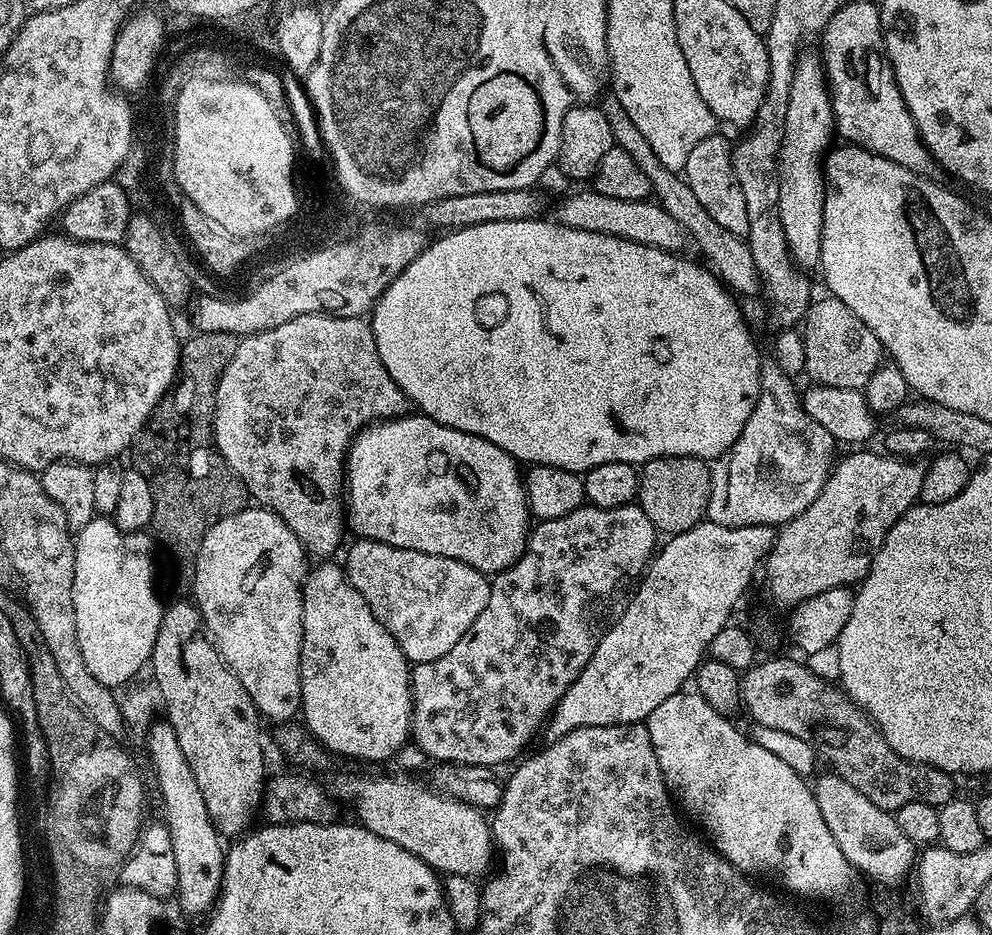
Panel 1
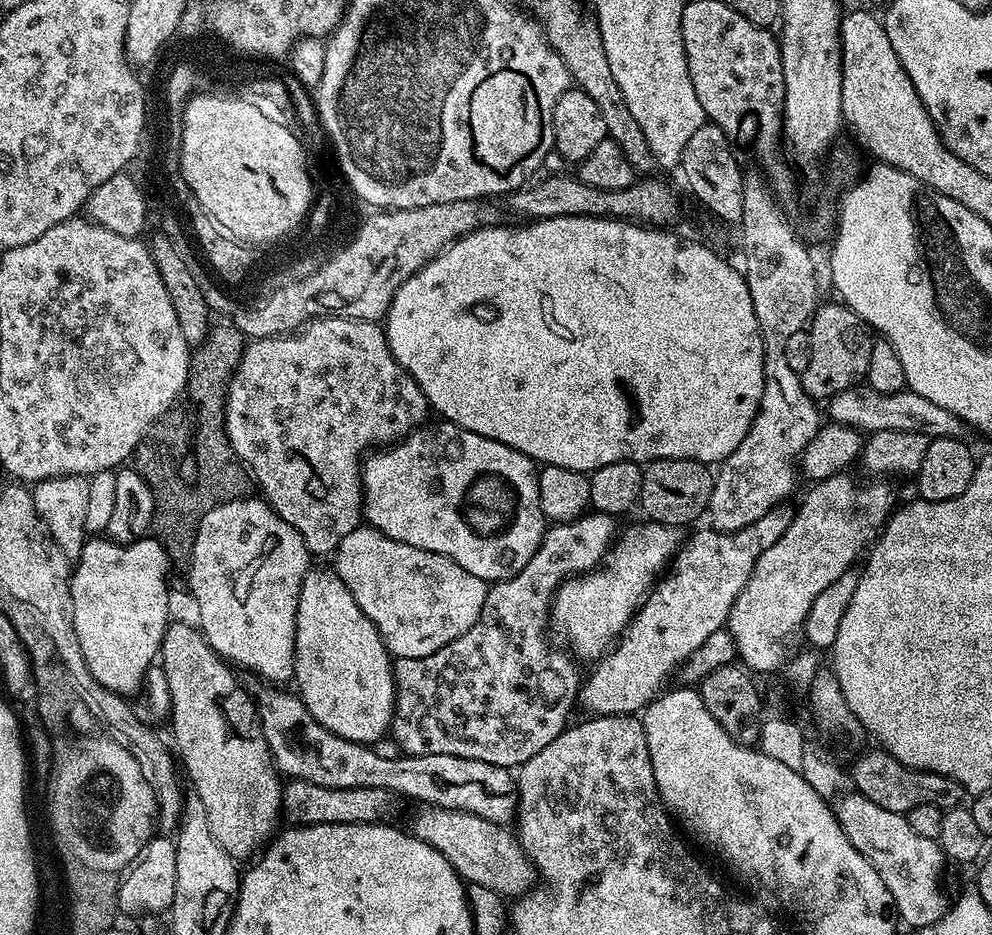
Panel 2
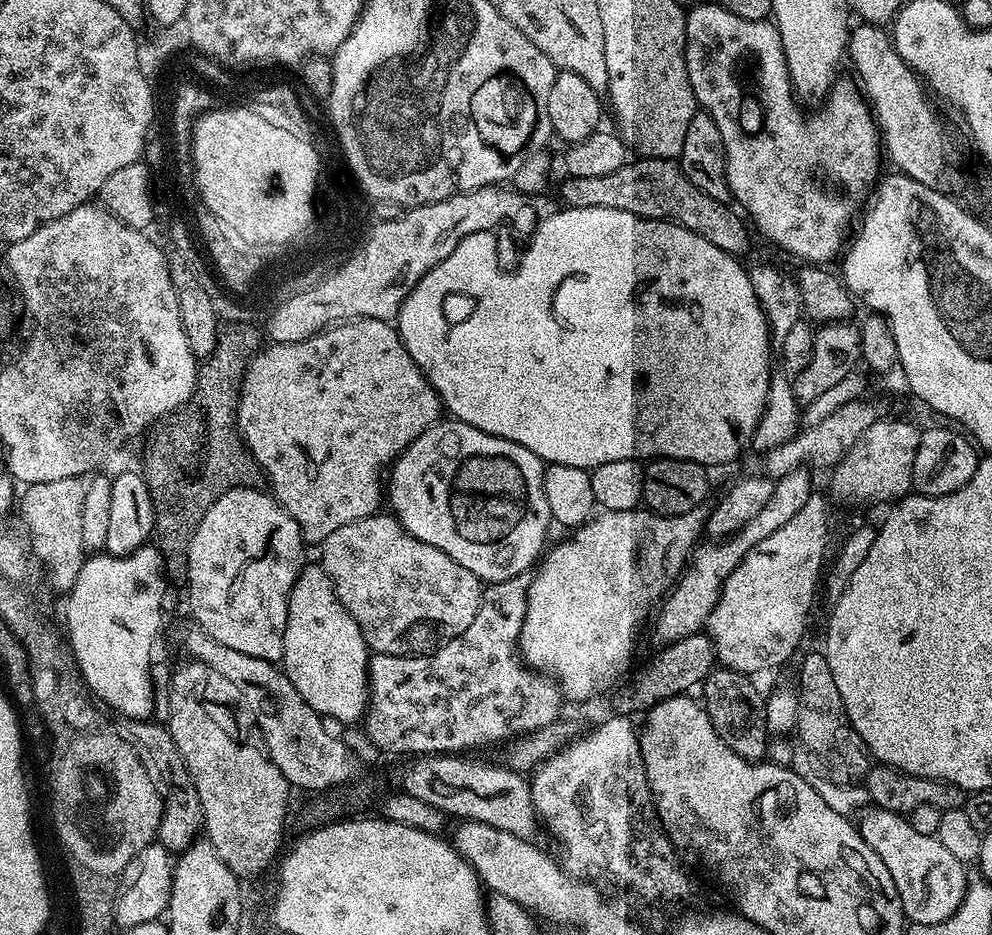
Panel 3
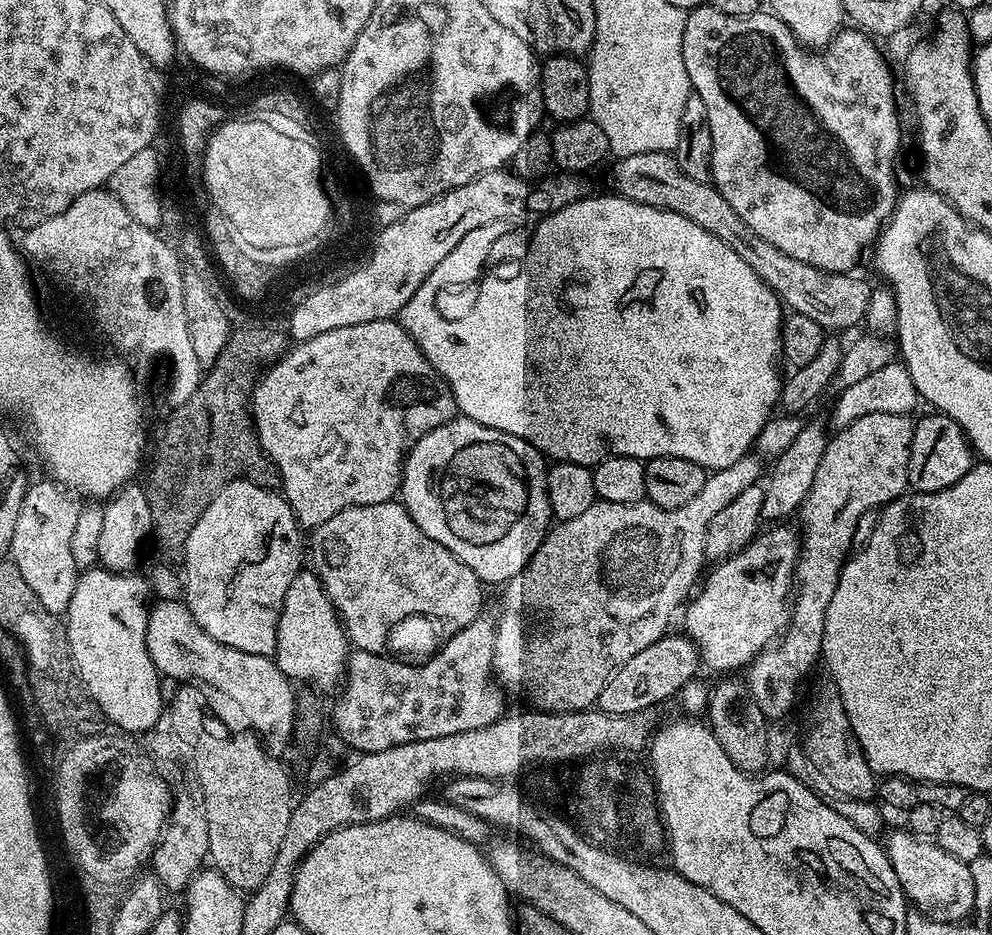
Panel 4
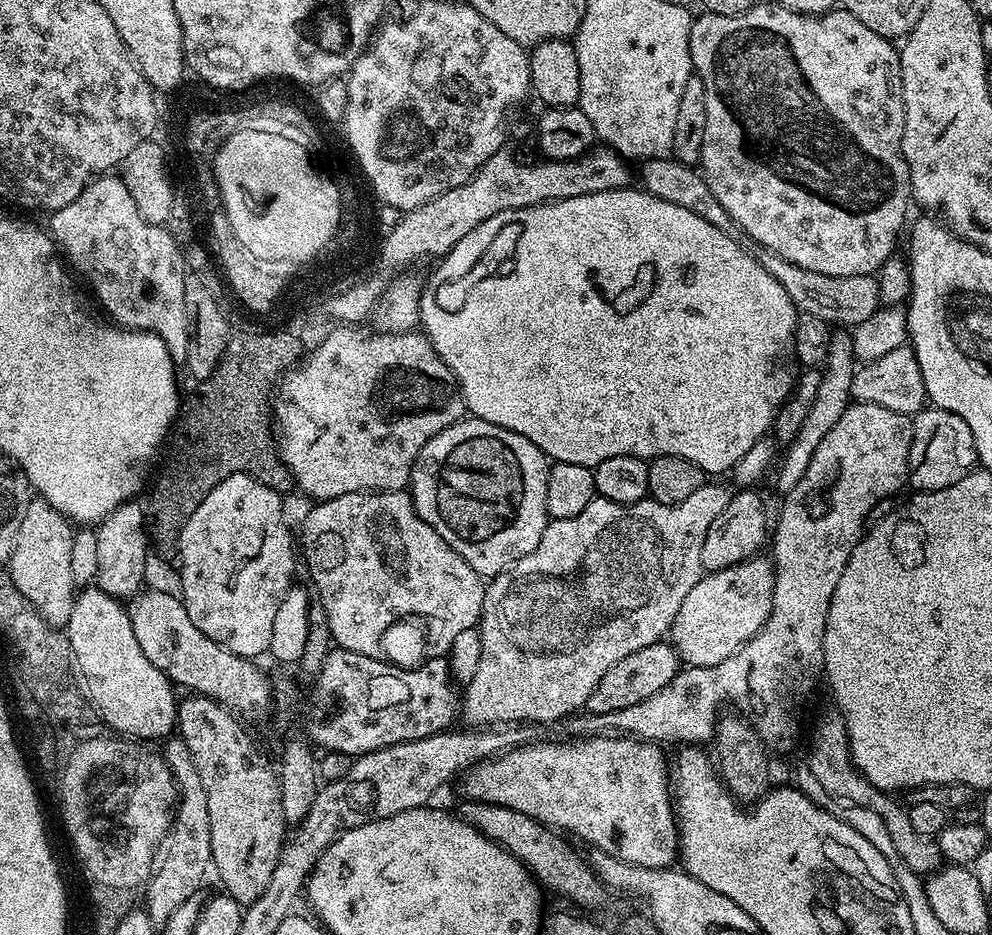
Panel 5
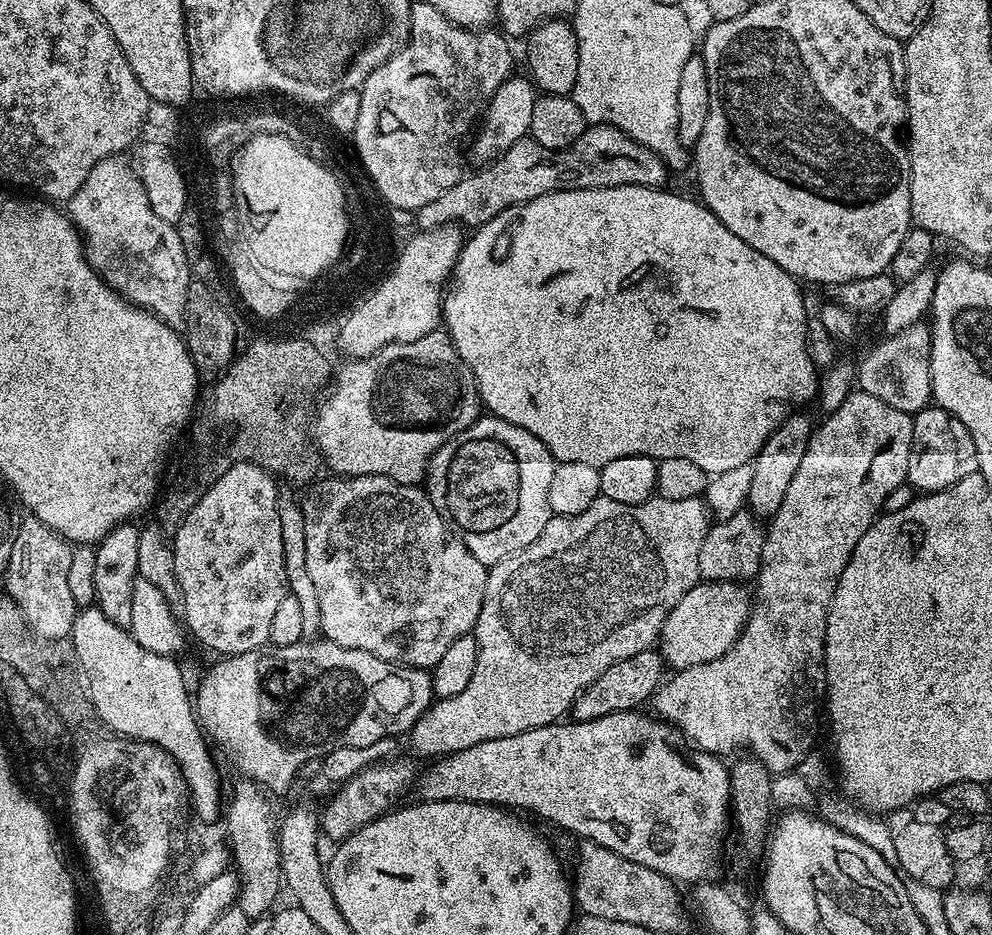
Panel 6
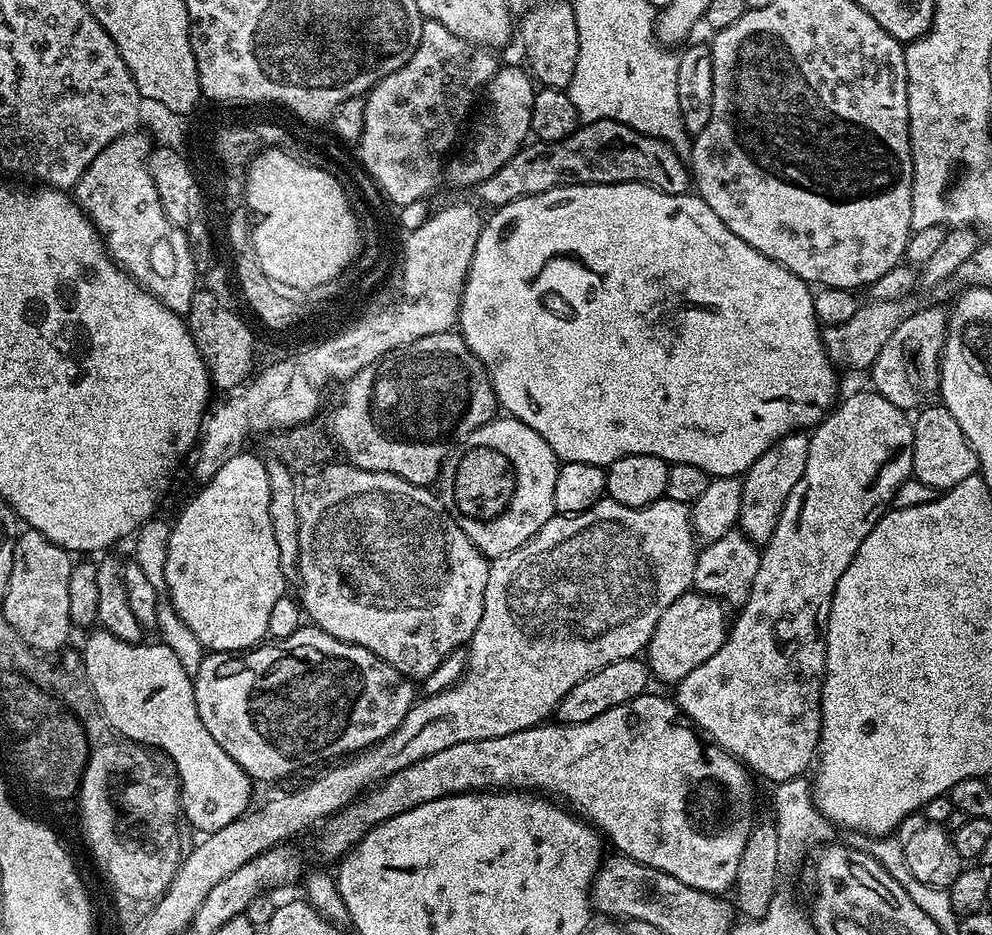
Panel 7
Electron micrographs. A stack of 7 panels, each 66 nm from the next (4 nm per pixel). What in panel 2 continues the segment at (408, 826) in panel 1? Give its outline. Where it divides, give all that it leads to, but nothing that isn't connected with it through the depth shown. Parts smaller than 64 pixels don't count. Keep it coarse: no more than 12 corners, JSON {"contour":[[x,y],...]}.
{"contour":[[424,806],[411,831],[461,880],[523,896],[537,869],[505,825]]}

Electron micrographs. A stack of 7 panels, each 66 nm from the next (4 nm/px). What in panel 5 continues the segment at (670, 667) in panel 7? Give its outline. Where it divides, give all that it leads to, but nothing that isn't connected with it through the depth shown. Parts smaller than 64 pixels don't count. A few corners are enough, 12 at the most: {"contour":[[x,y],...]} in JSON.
{"contour":[[764,554],[701,575],[670,629],[687,667],[718,666],[762,630]]}

